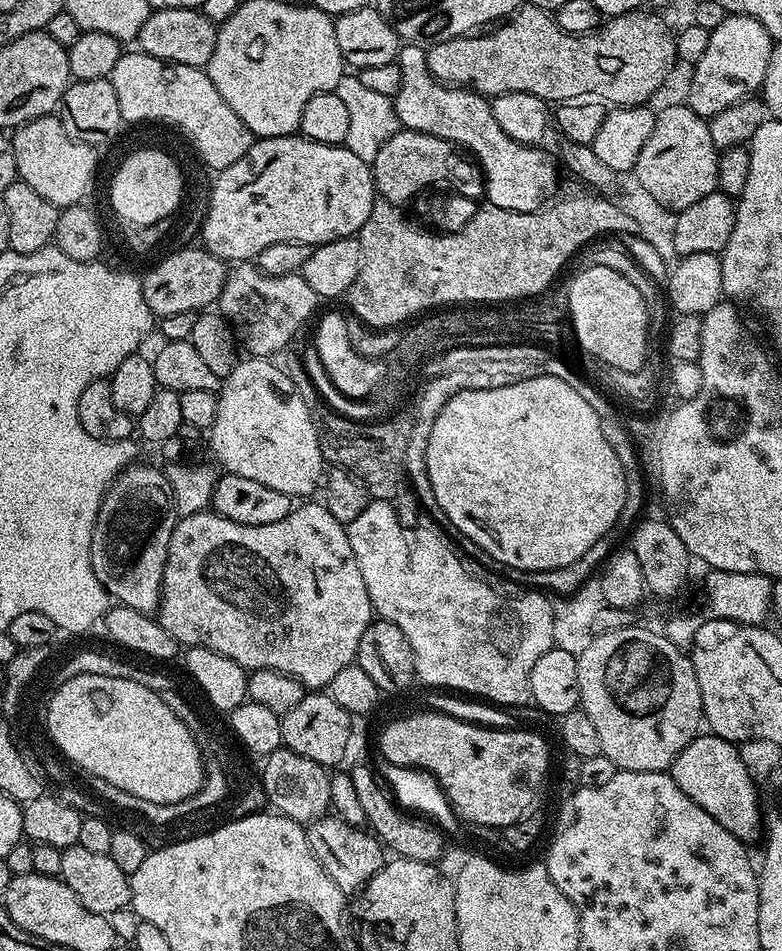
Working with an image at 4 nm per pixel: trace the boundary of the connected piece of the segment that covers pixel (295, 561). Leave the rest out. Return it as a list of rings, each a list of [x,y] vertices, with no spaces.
[[[304,502],[301,506],[293,507],[290,514],[286,514],[286,518],[282,518],[282,522],[270,522],[270,526],[246,526],[240,525],[238,522],[231,521],[230,518],[222,517],[219,513],[213,510],[205,510],[190,514],[189,516],[181,516],[177,519],[174,526],[174,534],[170,538],[170,550],[168,551],[168,561],[164,567],[164,581],[162,582],[162,590],[160,591],[160,607],[158,609],[158,619],[162,630],[166,630],[166,634],[170,634],[177,642],[177,645],[187,646],[188,648],[205,648],[206,650],[214,650],[218,654],[222,654],[226,658],[230,658],[234,662],[238,662],[238,666],[242,666],[246,670],[257,672],[263,668],[270,670],[278,670],[282,674],[292,676],[298,682],[304,684],[308,690],[324,690],[334,678],[334,674],[338,674],[338,670],[346,670],[346,666],[350,666],[357,659],[359,654],[359,643],[362,639],[362,634],[365,633],[368,624],[374,620],[372,611],[372,603],[370,602],[370,594],[366,594],[366,582],[362,582],[362,570],[358,570],[358,558],[354,558],[354,550],[350,550],[350,538],[345,525],[338,522],[338,518],[334,518],[334,514],[330,514],[330,510],[323,503],[308,504],[312,502]]]

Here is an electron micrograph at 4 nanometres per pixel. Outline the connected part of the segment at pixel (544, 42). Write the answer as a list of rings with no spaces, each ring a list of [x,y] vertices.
[[[531,2],[525,3],[523,6],[517,8],[503,23],[493,27],[491,30],[484,30],[479,34],[459,36],[458,38],[447,40],[446,42],[429,44],[427,45],[426,51],[428,53],[428,69],[434,79],[441,80],[443,84],[451,84],[454,88],[471,88],[472,91],[480,93],[480,95],[485,98],[501,96],[507,92],[525,92],[526,94],[534,94],[538,98],[549,102],[559,102],[575,98],[578,94],[602,94],[602,98],[608,101],[609,105],[612,106],[647,105],[649,98],[654,94],[654,90],[658,90],[658,86],[662,86],[662,78],[666,78],[666,74],[670,74],[670,70],[675,66],[678,59],[674,32],[663,23],[659,15],[652,13],[651,16],[648,10],[637,10],[635,12],[627,12],[621,16],[613,16],[605,19],[595,32],[589,32],[586,36],[575,36],[574,34],[561,30],[556,24],[555,19],[553,19],[545,9],[536,8]]]

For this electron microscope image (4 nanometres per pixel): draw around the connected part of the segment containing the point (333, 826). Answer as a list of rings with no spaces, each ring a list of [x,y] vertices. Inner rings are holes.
[[[325,814],[321,818],[309,823],[306,828],[310,850],[314,850],[314,858],[330,874],[332,881],[345,894],[356,894],[363,889],[374,874],[386,863],[386,849],[371,831],[355,828],[335,814]],[[385,855],[385,856],[384,856]]]

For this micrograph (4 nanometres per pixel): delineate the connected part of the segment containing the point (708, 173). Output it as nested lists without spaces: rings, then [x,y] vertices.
[[[687,104],[670,106],[670,110],[656,113],[656,125],[646,138],[646,146],[642,146],[642,154],[638,154],[638,162],[634,171],[645,186],[647,193],[656,198],[664,207],[671,208],[675,213],[681,212],[686,206],[694,206],[698,198],[706,198],[706,194],[717,191],[718,162],[720,157],[714,142],[710,138],[708,120],[698,115]]]

